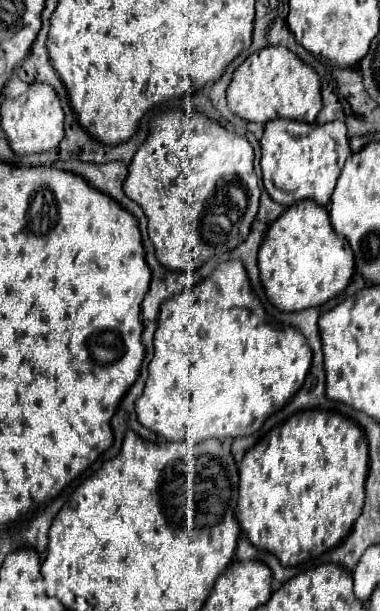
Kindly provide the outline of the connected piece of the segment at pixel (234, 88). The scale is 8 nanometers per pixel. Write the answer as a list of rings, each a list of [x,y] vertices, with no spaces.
[[[265,47],[235,69],[227,89],[227,107],[237,117],[255,123],[267,123],[277,117],[315,123],[315,117],[323,107],[319,75],[287,47]]]

